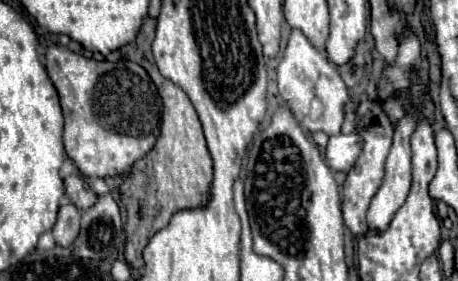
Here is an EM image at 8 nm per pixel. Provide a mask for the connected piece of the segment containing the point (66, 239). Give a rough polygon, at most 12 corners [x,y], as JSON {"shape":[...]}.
{"shape":[[60,206],[52,236],[58,246],[72,246],[80,232],[80,210]]}

